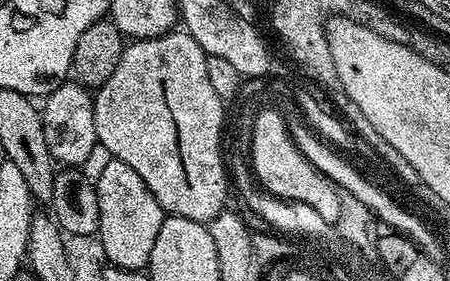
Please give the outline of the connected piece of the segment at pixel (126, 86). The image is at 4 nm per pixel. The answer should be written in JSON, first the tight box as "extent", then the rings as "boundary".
{"extent":[93,30,231,222],"boundary":[[[174,30],[159,38],[135,40],[124,45],[114,74],[93,96],[97,143],[119,162],[127,162],[151,190],[159,206],[170,216],[208,222],[226,211],[225,195],[231,192],[222,159],[221,136],[227,108],[207,78],[207,57],[202,46],[186,30]]]}

